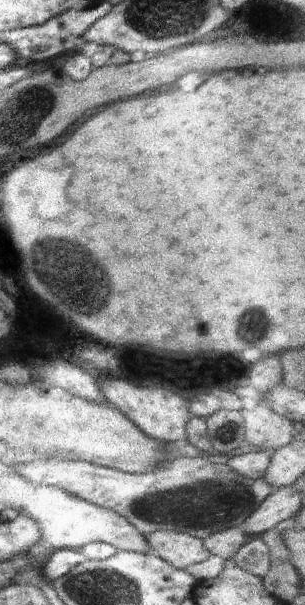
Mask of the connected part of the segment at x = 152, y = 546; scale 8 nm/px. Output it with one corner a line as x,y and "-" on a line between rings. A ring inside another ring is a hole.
154,530
145,535
149,550
178,569
207,559
209,552
197,537
176,530

